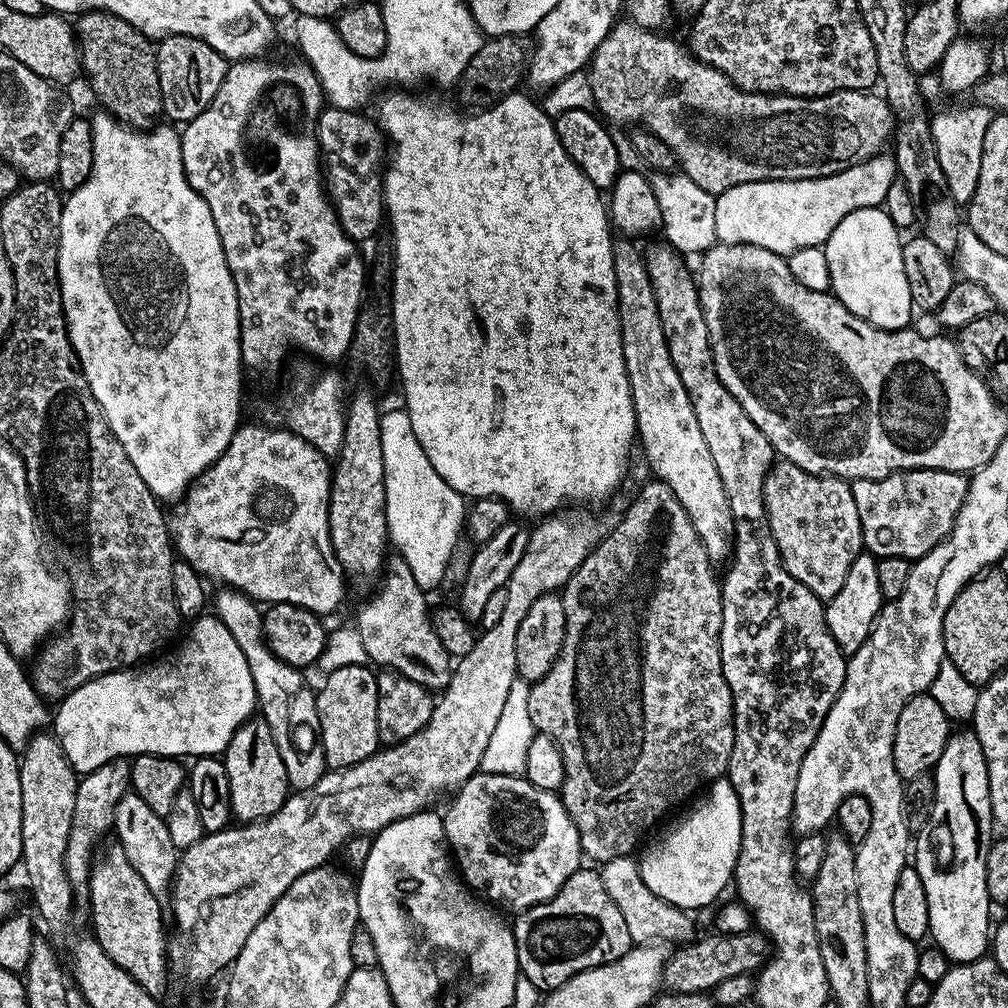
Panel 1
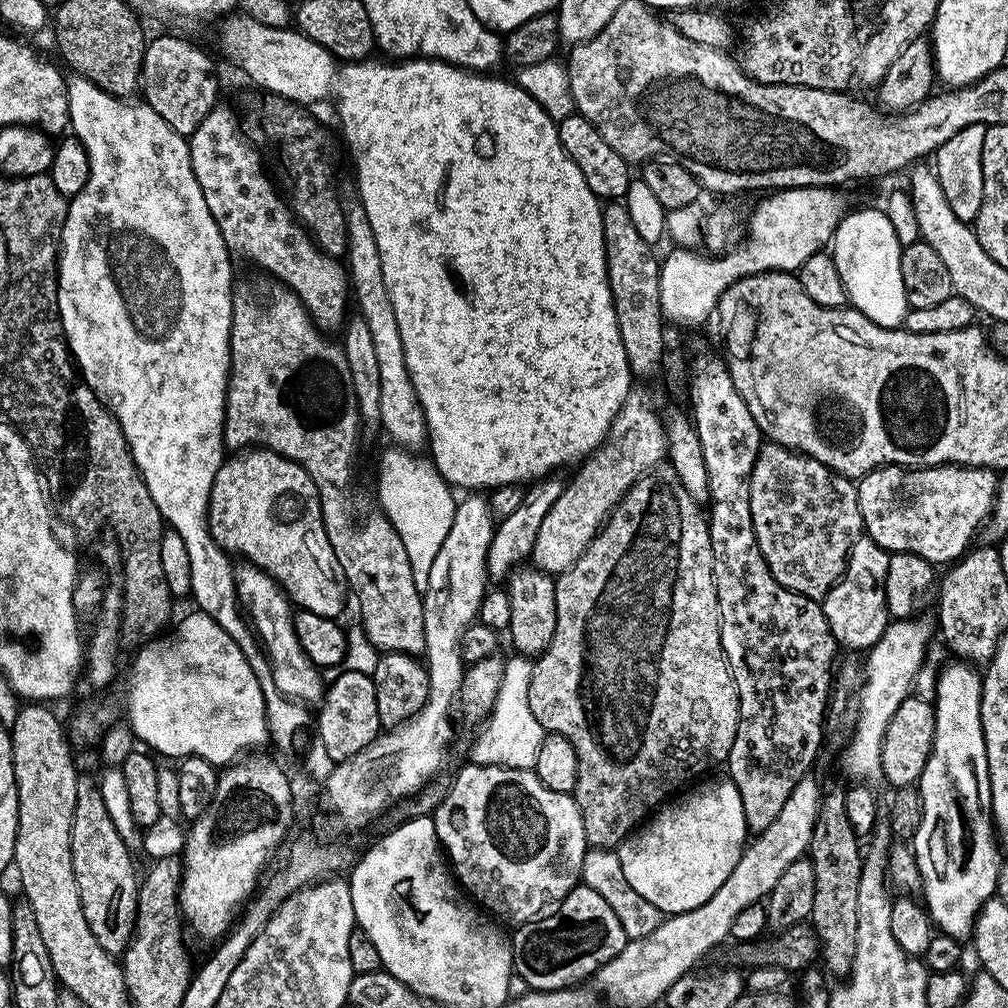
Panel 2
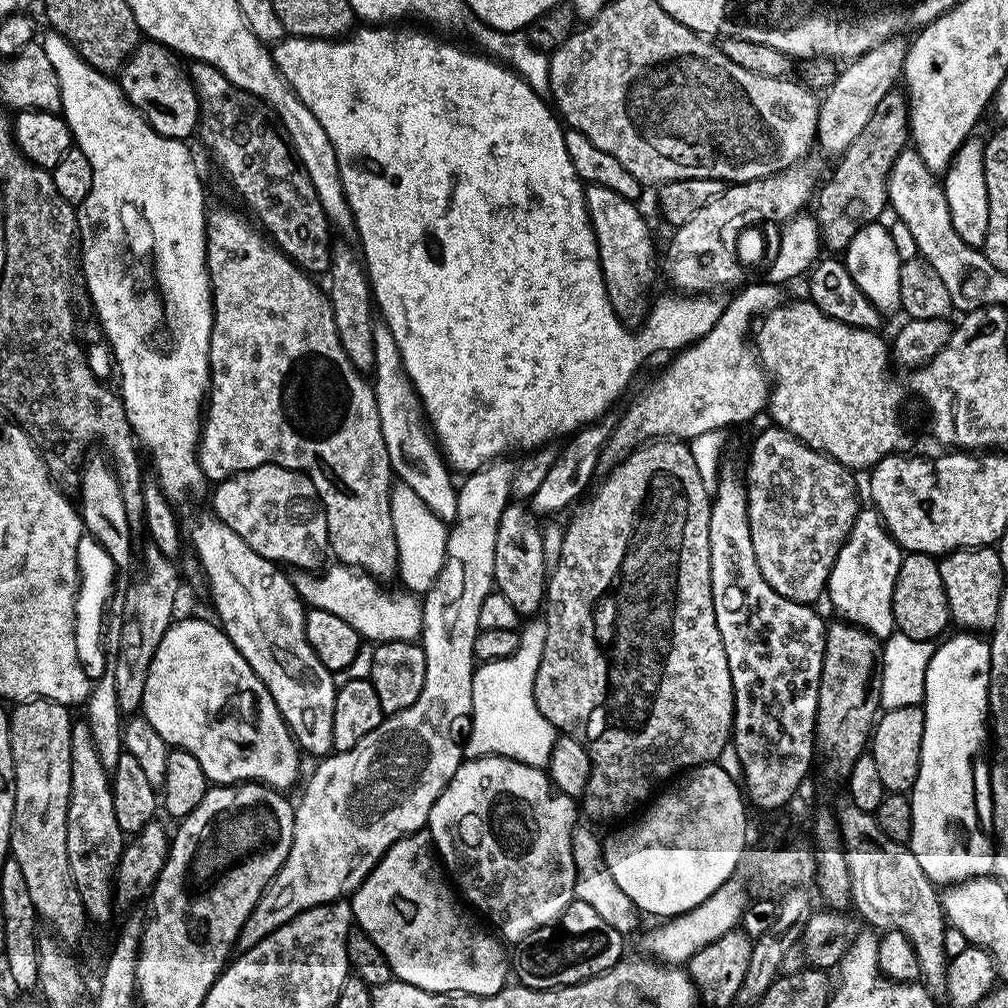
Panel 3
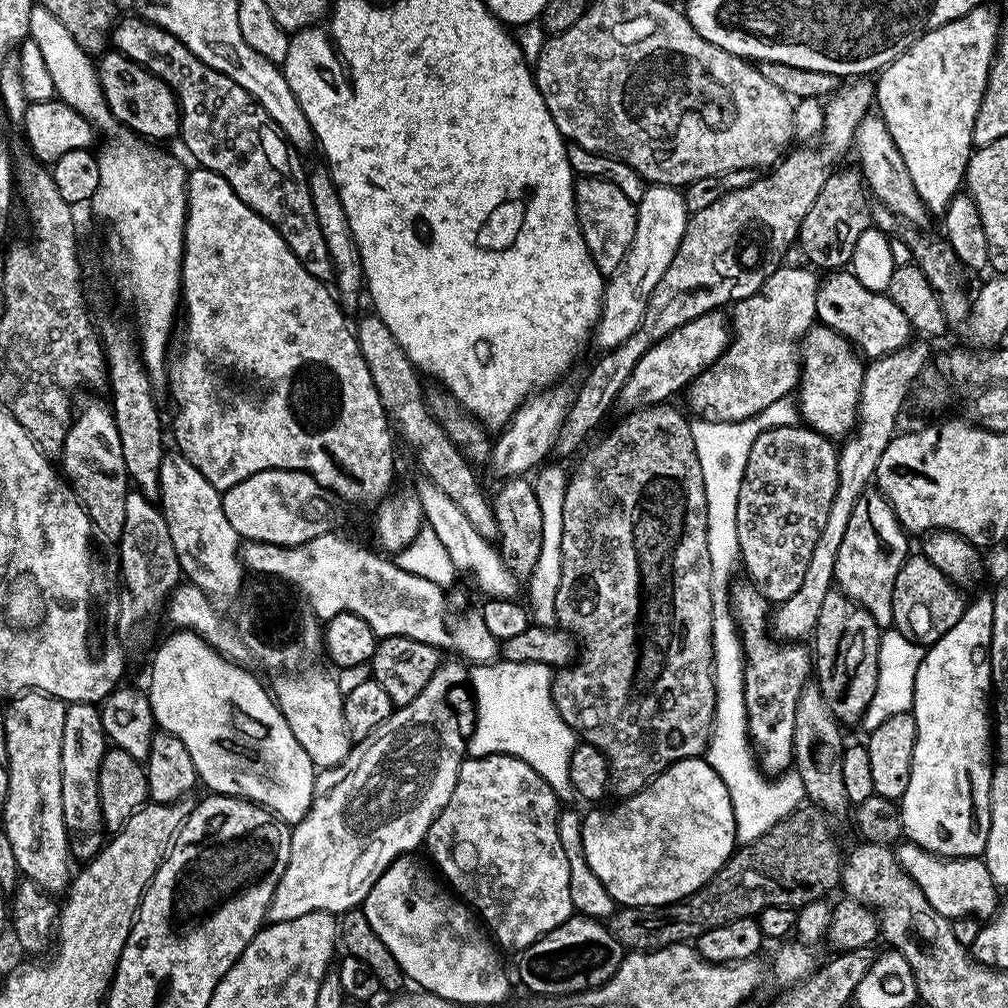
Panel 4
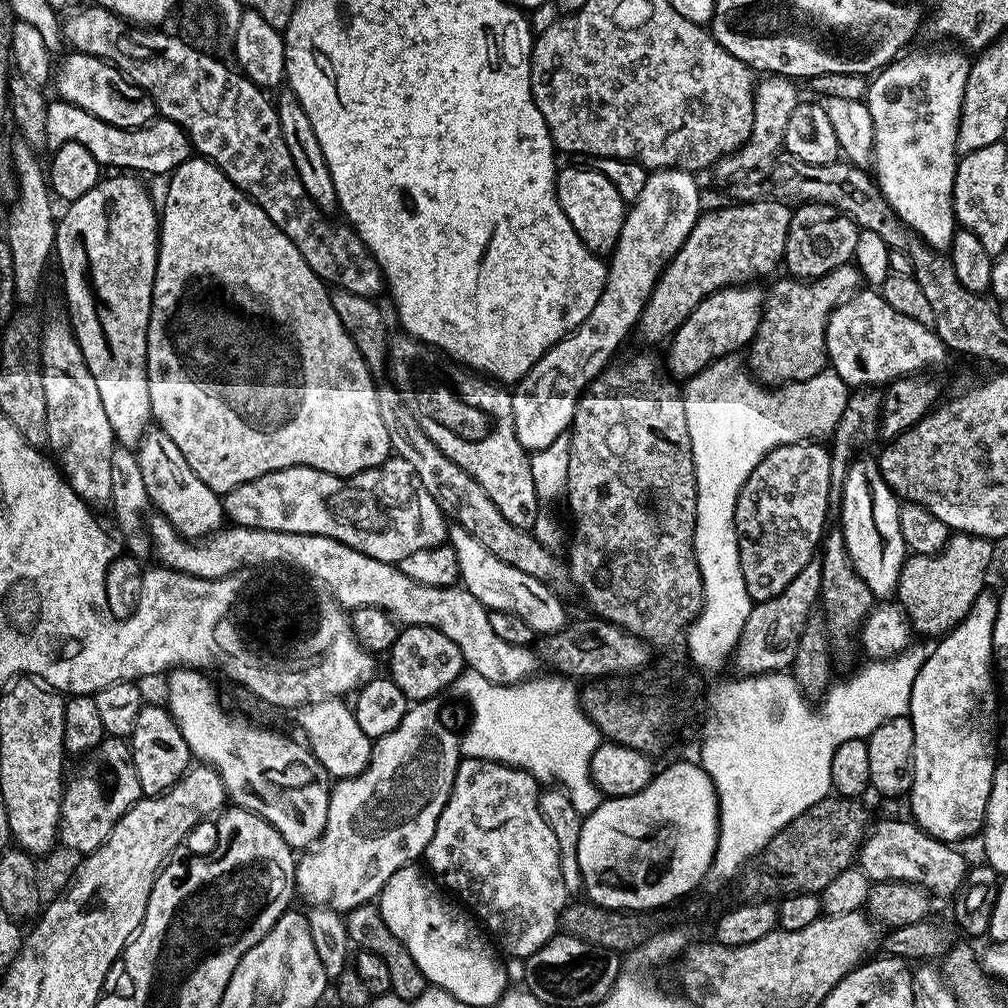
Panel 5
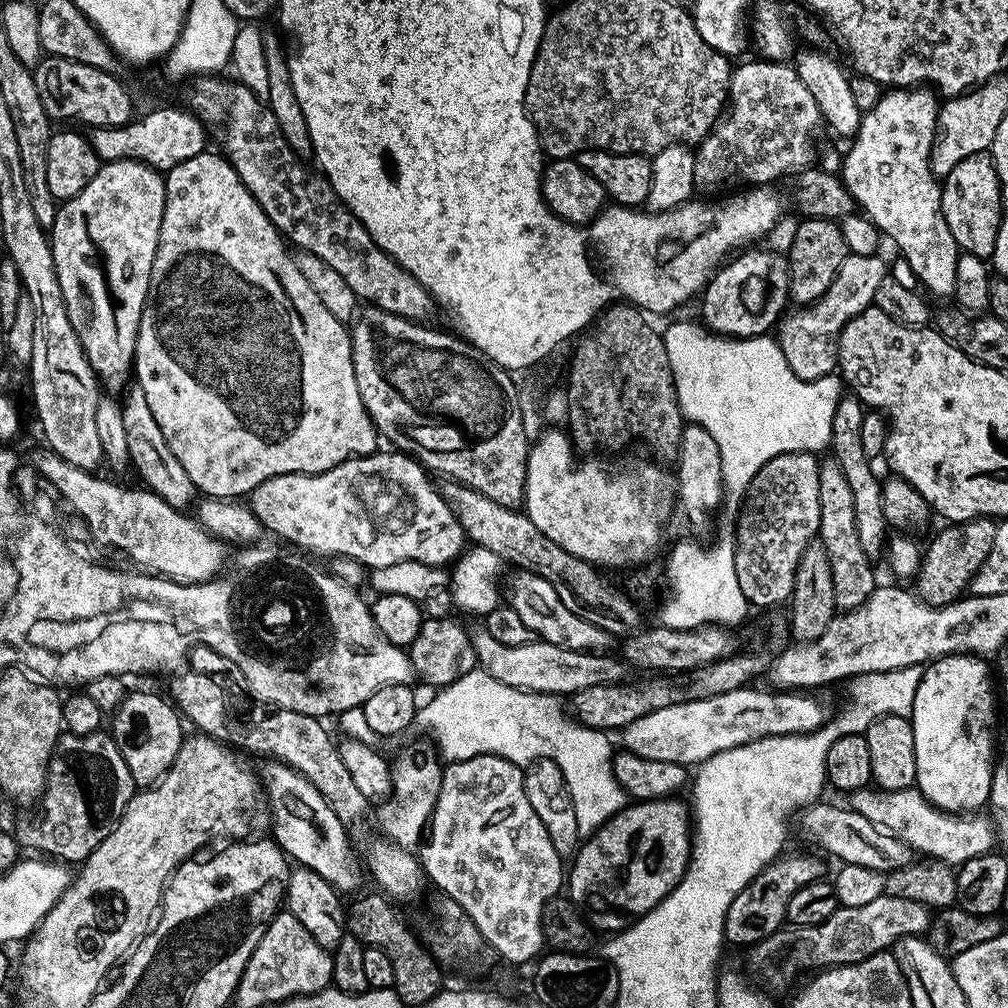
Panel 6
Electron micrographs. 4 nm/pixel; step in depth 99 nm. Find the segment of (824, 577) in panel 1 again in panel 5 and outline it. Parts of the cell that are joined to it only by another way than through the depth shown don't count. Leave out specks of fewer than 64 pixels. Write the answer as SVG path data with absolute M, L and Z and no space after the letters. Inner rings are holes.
M800 440L797 444L783 444L766 453L762 462L754 466L736 499L736 537L742 578L754 602L781 594L798 576L798 572L817 555L826 532L824 523L828 520L830 494L831 451L823 443Z

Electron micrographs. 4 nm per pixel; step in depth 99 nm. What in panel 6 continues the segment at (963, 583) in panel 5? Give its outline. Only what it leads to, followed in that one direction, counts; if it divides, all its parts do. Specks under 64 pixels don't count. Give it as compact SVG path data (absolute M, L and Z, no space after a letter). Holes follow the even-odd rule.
M980 516L976 520L962 520L959 522L948 522L943 525L945 528L929 542L928 548L923 549L920 558L920 569L916 571L914 577L915 591L919 599L929 605L941 606L943 604L952 604L961 595L960 587L964 588L969 583L972 576L982 566L986 556L990 553L990 548L994 546L996 537L997 521L990 516Z

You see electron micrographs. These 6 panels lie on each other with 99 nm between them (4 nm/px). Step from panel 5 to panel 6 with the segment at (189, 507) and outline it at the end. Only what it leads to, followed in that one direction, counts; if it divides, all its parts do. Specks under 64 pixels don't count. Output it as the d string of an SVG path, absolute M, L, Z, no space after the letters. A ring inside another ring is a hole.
M139 386L129 387L127 392L128 397L122 400L122 426L126 426L126 446L130 464L136 467L137 472L144 479L143 485L149 491L161 496L172 508L187 509L187 504L191 505L198 496L194 482L190 482L186 470L182 470L182 462L178 462L178 458L170 454L170 446L166 446L166 438L162 438L162 430L158 430L158 422L154 422L154 414L150 414L146 394L142 394Z

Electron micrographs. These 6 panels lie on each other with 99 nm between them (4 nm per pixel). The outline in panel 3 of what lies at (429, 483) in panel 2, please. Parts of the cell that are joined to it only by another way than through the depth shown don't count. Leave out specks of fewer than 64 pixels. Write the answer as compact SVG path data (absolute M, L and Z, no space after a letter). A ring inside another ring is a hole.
M397 483L393 487L390 510L394 518L394 538L398 538L398 562L400 563L398 580L401 580L404 583L401 585L413 594L427 594L434 586L434 582L444 565L450 531L449 525L440 520L438 514L434 514L434 510L430 510L430 506L426 506L426 502L422 502L422 498L418 498L418 494L414 494L414 490L410 490L410 486L405 484Z

